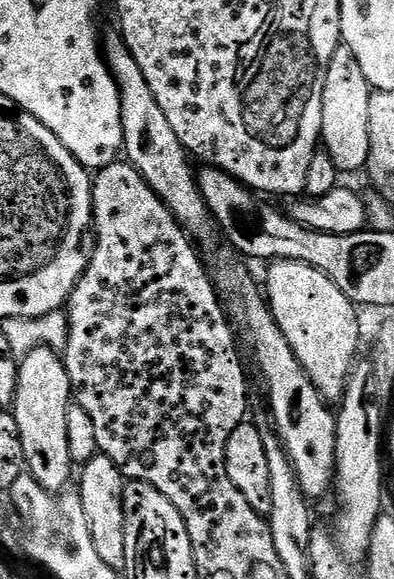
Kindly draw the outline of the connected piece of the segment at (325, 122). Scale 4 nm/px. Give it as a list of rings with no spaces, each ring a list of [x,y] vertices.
[[[341,42],[330,58],[330,70],[326,70],[326,86],[322,90],[322,130],[320,138],[323,151],[330,154],[334,166],[342,174],[368,168],[370,154],[370,98],[374,89],[366,82],[354,50]]]

